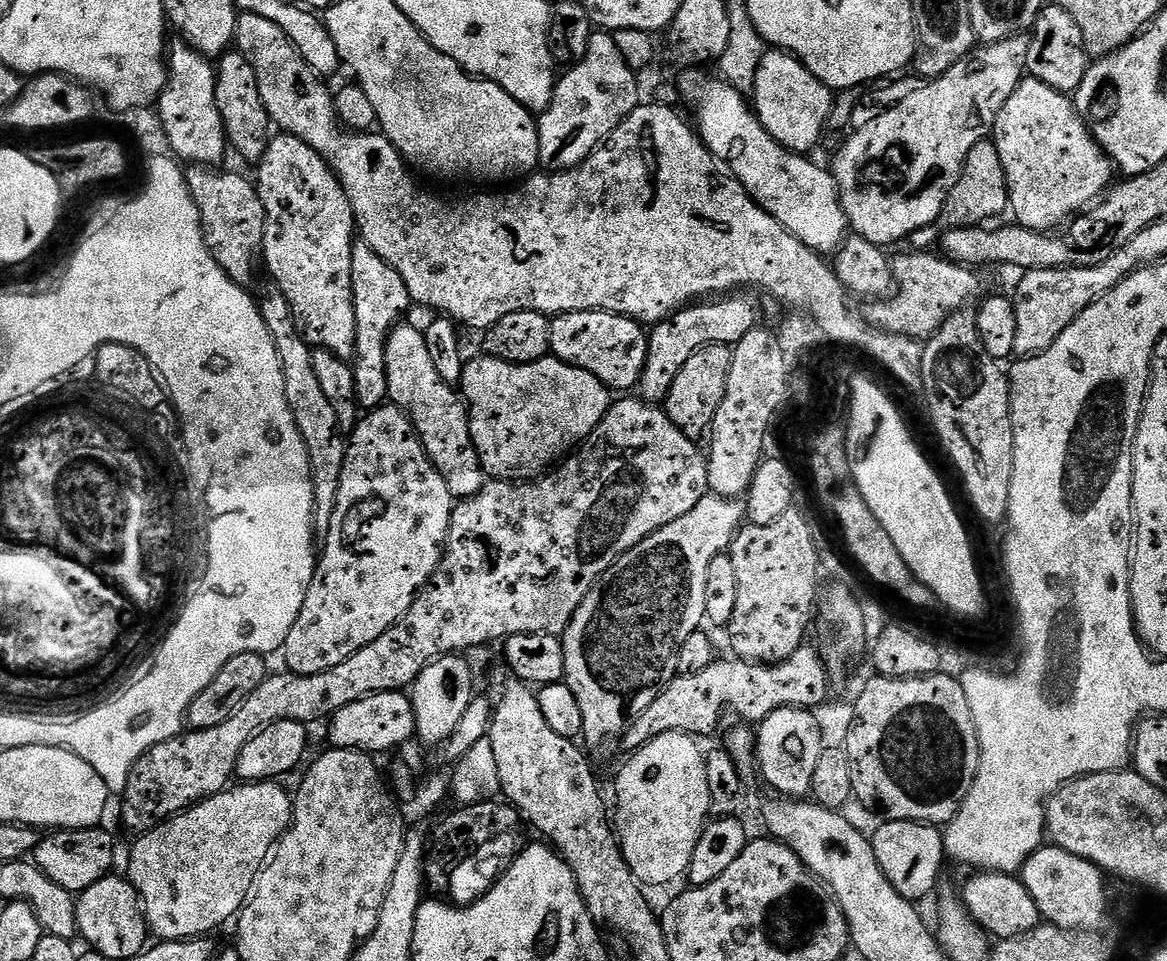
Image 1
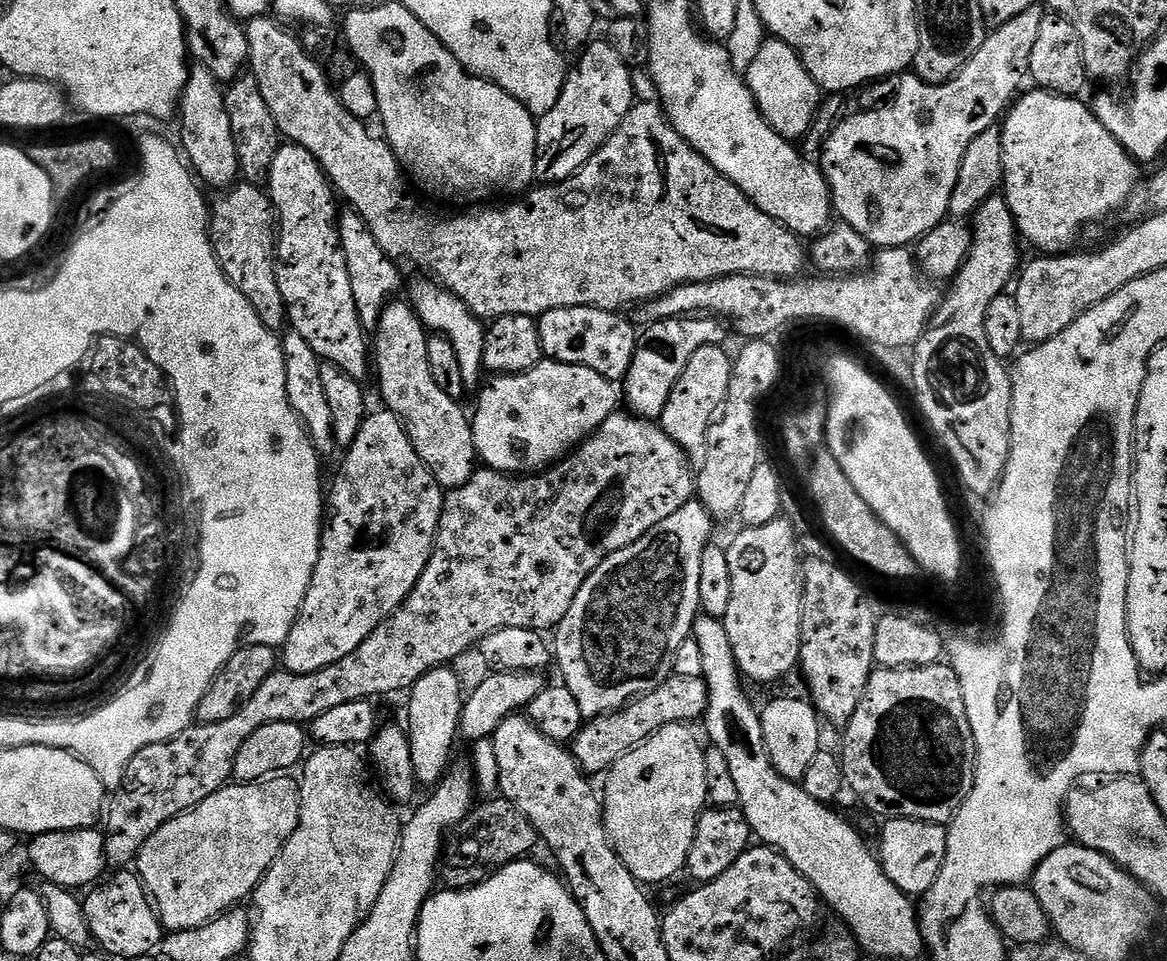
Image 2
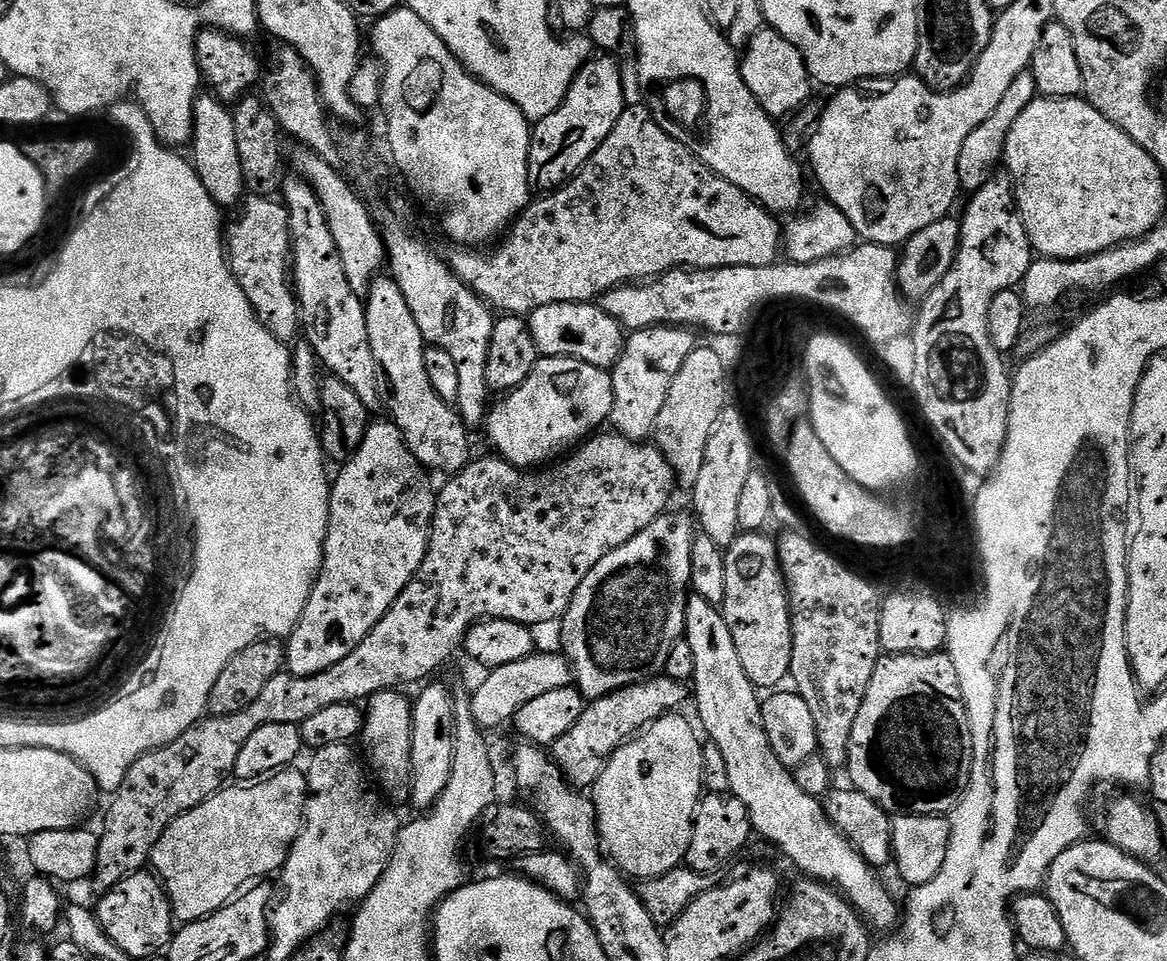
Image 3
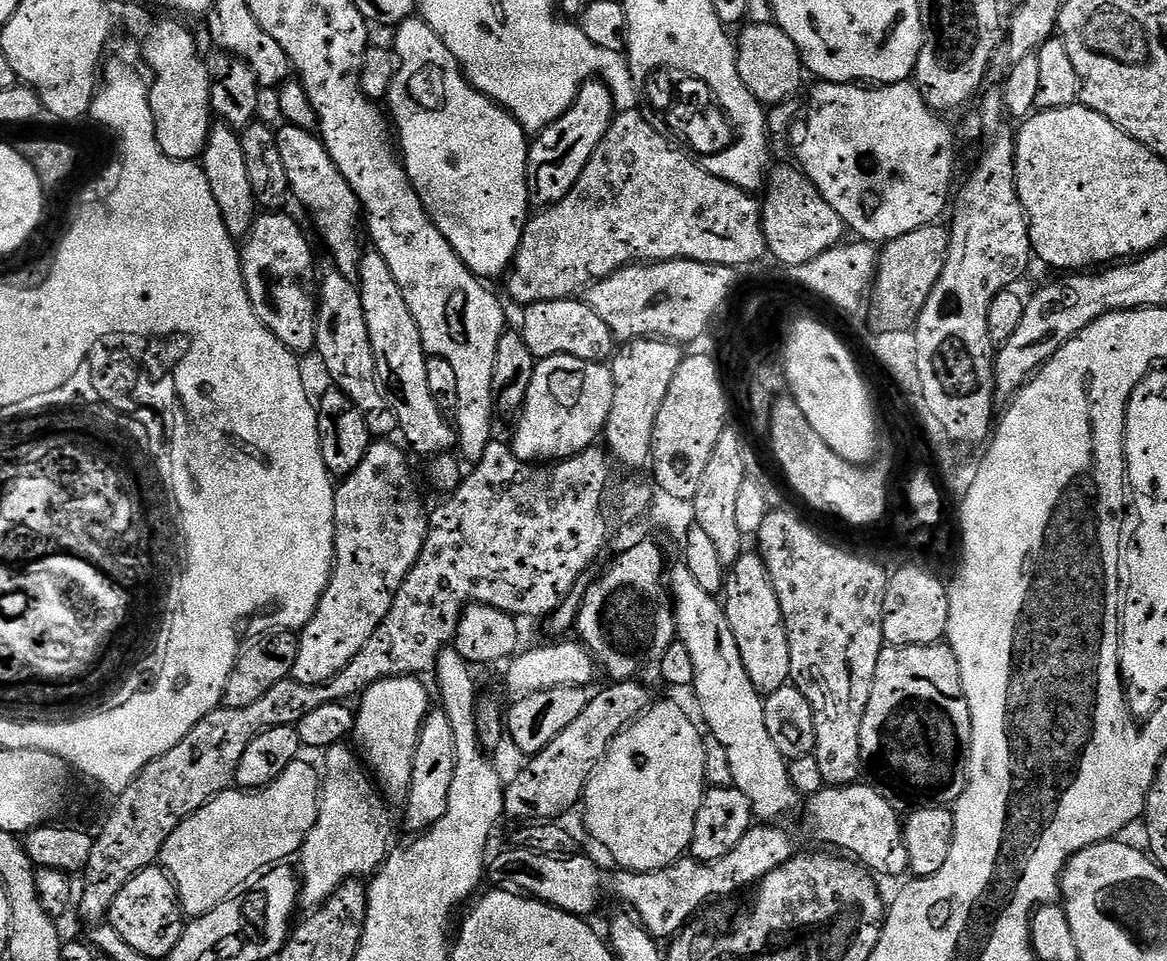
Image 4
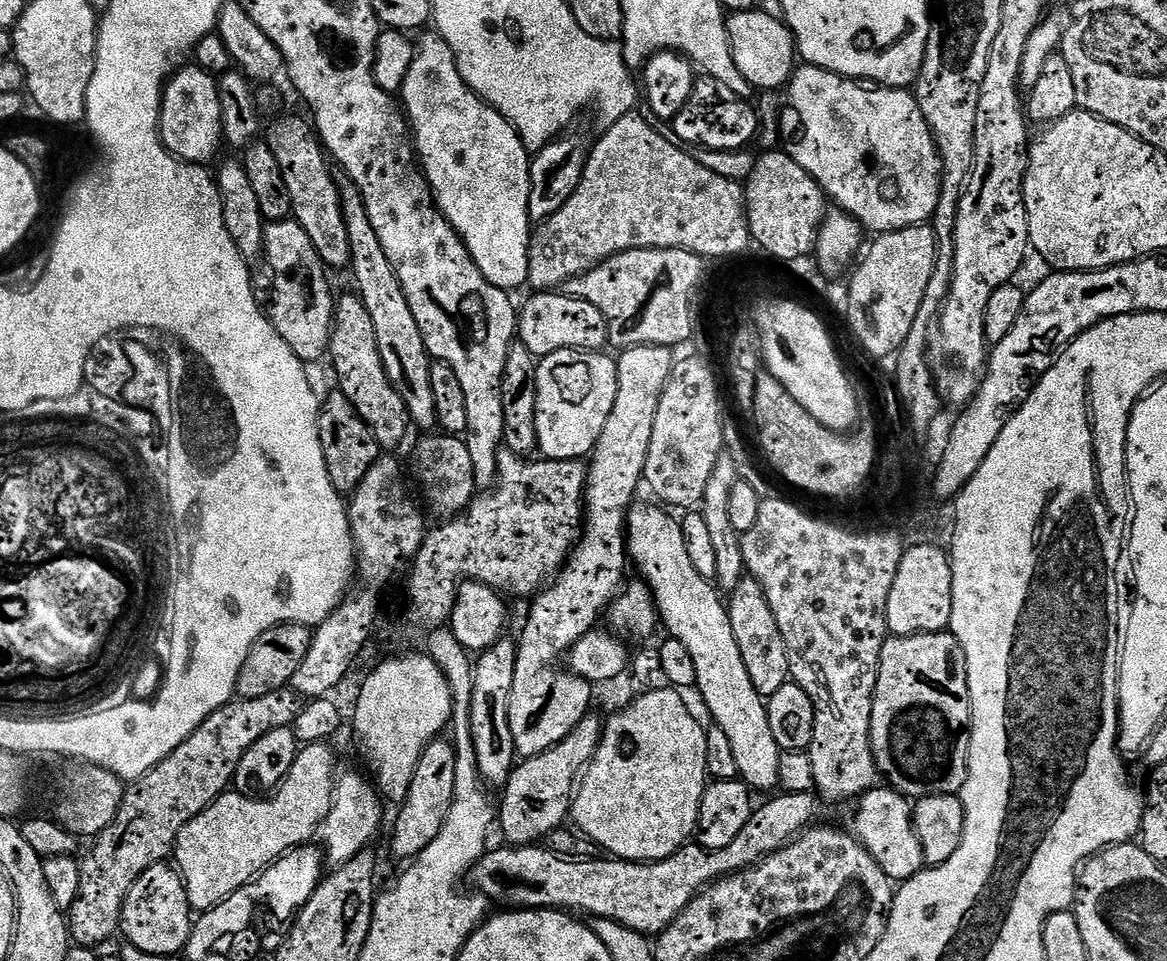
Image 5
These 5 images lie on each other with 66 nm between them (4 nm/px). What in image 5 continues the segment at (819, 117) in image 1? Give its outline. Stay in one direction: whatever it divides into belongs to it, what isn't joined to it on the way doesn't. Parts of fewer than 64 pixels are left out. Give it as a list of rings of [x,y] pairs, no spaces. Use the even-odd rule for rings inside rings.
[[[753,10],[733,12],[727,21],[728,41],[734,54],[734,66],[738,66],[738,74],[750,82],[753,90],[783,89],[798,67],[796,40],[783,19],[770,18],[770,14]]]

